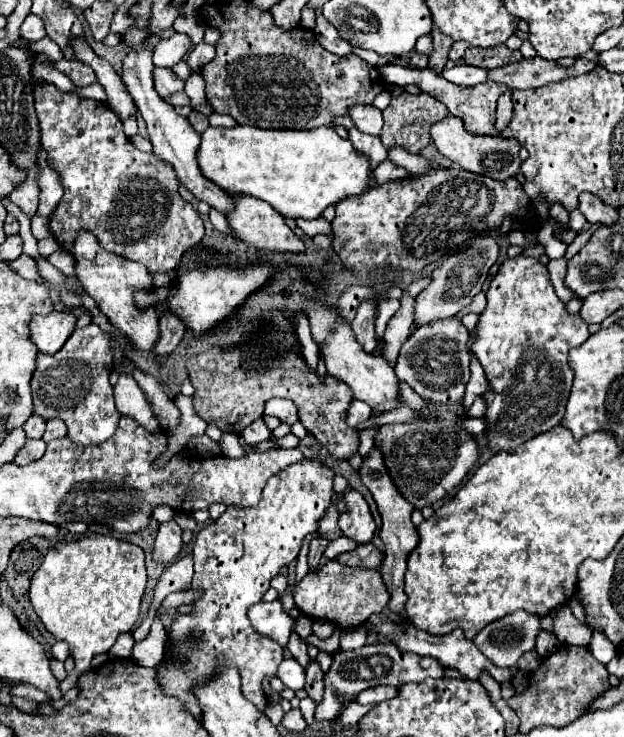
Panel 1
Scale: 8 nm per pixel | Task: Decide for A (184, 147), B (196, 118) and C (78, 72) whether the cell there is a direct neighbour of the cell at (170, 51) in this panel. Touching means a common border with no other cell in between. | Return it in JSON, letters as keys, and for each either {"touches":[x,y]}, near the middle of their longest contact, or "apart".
{"A":{"touches":[152,59]},"B":"apart","C":"apart"}

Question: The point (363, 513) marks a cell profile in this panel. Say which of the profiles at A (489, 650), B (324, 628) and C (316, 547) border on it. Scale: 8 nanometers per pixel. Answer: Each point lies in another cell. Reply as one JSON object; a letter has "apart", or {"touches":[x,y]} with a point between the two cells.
{"A":"apart","B":"apart","C":"apart"}

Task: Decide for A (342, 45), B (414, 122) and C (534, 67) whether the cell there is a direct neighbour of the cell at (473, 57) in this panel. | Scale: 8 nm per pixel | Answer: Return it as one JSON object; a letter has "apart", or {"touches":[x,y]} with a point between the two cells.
{"A":"apart","B":"apart","C":{"touches":[505,64]}}

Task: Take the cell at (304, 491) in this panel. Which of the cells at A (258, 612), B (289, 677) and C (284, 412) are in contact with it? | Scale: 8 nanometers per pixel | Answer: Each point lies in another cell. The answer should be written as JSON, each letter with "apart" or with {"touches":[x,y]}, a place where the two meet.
{"A":{"touches":[256,630]},"B":{"touches":[279,666]},"C":"apart"}

